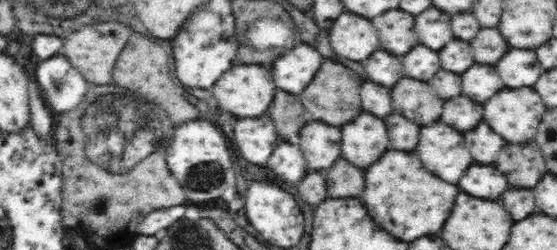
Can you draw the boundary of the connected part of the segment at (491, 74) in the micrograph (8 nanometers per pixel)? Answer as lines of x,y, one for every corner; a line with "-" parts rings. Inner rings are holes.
472,65
466,73
462,73
462,93
472,101
484,103
492,95
502,89
502,79
498,71
490,65

